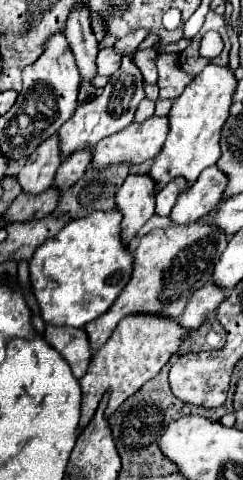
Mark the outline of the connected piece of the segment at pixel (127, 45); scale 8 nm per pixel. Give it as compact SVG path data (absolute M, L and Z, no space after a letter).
M136 29L134 33L130 33L130 35L122 37L122 39L118 39L116 49L118 49L118 51L122 51L122 53L126 55L126 53L130 53L130 51L138 49L138 45L140 45L148 35L150 35L150 31L148 31L148 29Z

